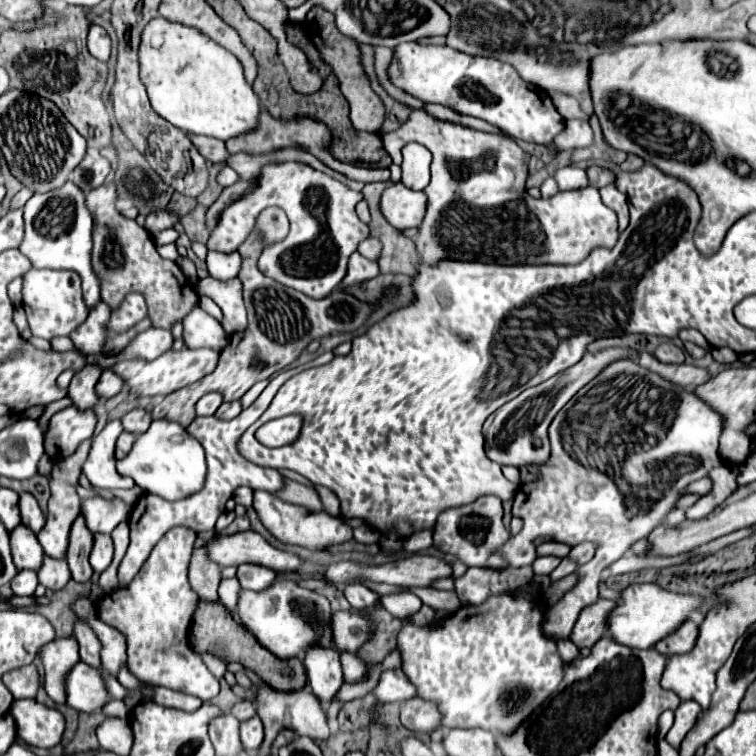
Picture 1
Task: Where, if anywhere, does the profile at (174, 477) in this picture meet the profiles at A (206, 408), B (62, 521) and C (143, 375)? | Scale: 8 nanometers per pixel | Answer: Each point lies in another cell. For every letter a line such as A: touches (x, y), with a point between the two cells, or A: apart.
A: apart
B: apart
C: apart

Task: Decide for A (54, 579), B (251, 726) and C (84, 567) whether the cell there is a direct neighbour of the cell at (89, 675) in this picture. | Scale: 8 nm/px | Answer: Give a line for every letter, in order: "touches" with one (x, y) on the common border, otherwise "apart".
A: apart
B: apart
C: apart

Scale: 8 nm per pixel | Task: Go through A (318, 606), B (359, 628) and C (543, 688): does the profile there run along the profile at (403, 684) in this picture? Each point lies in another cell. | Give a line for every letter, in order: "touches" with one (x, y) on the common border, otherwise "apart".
A: apart
B: apart
C: touches (409, 680)

